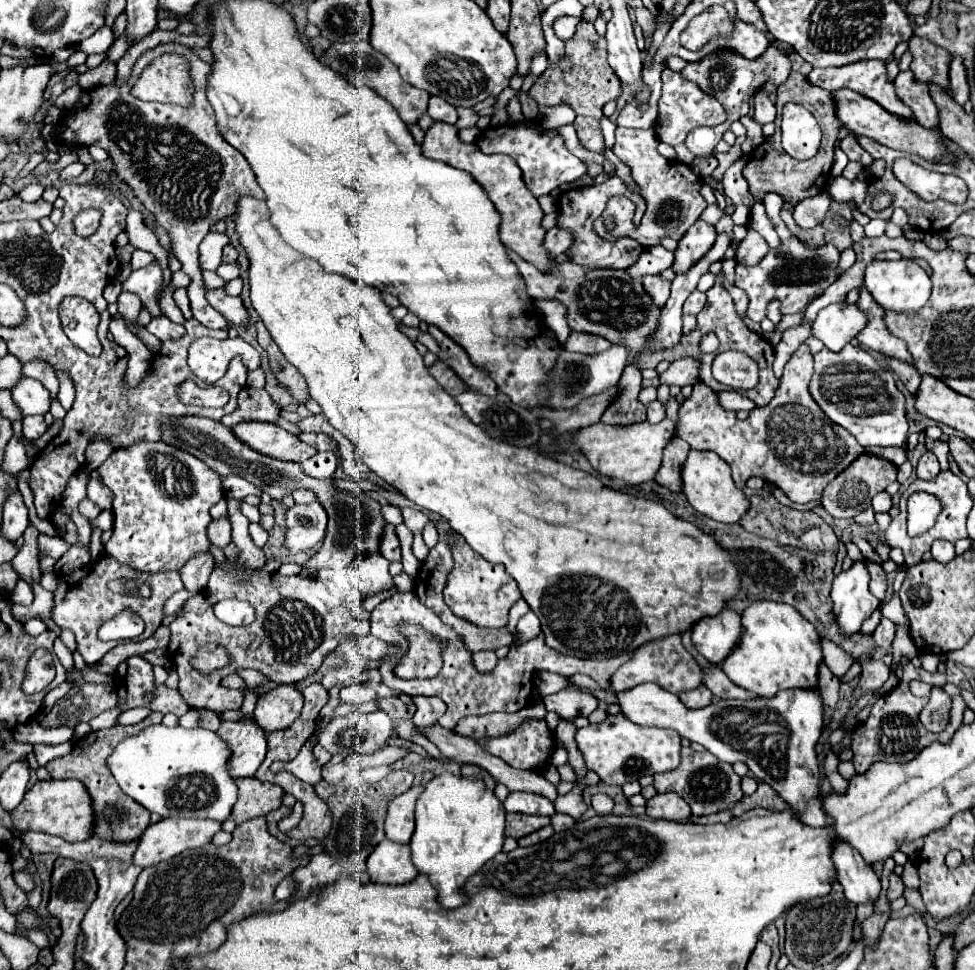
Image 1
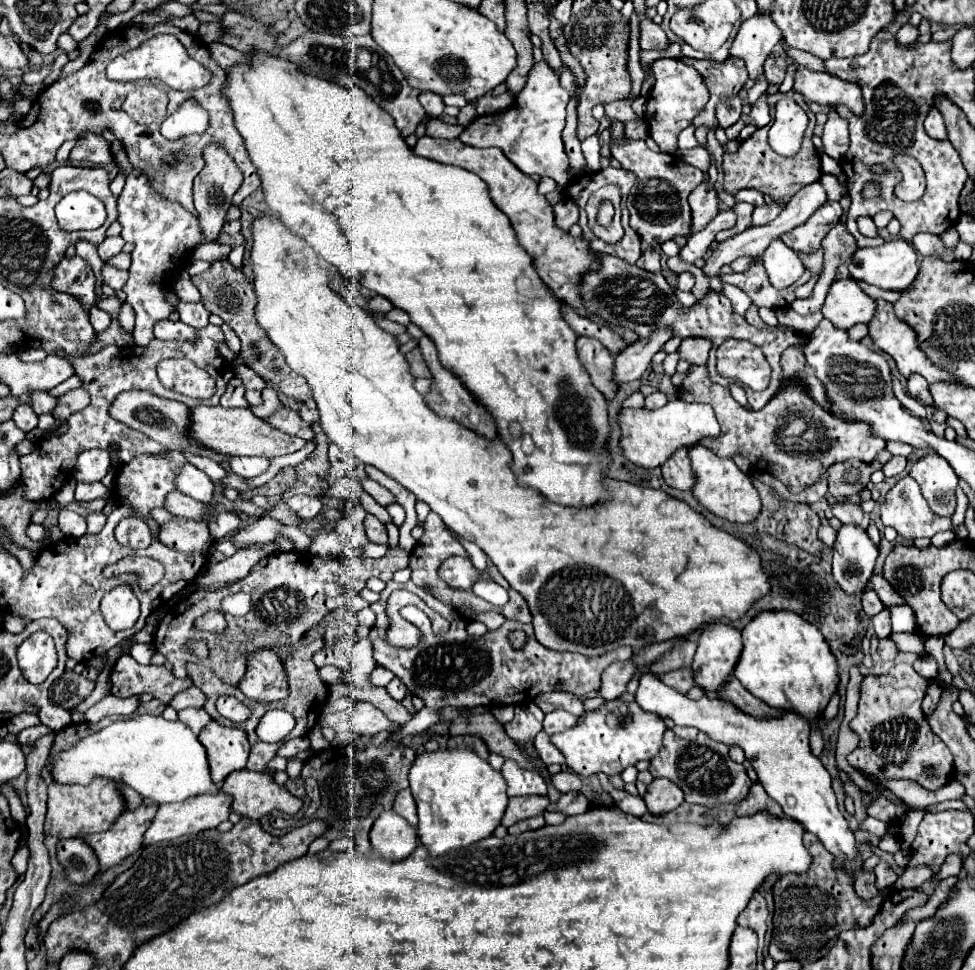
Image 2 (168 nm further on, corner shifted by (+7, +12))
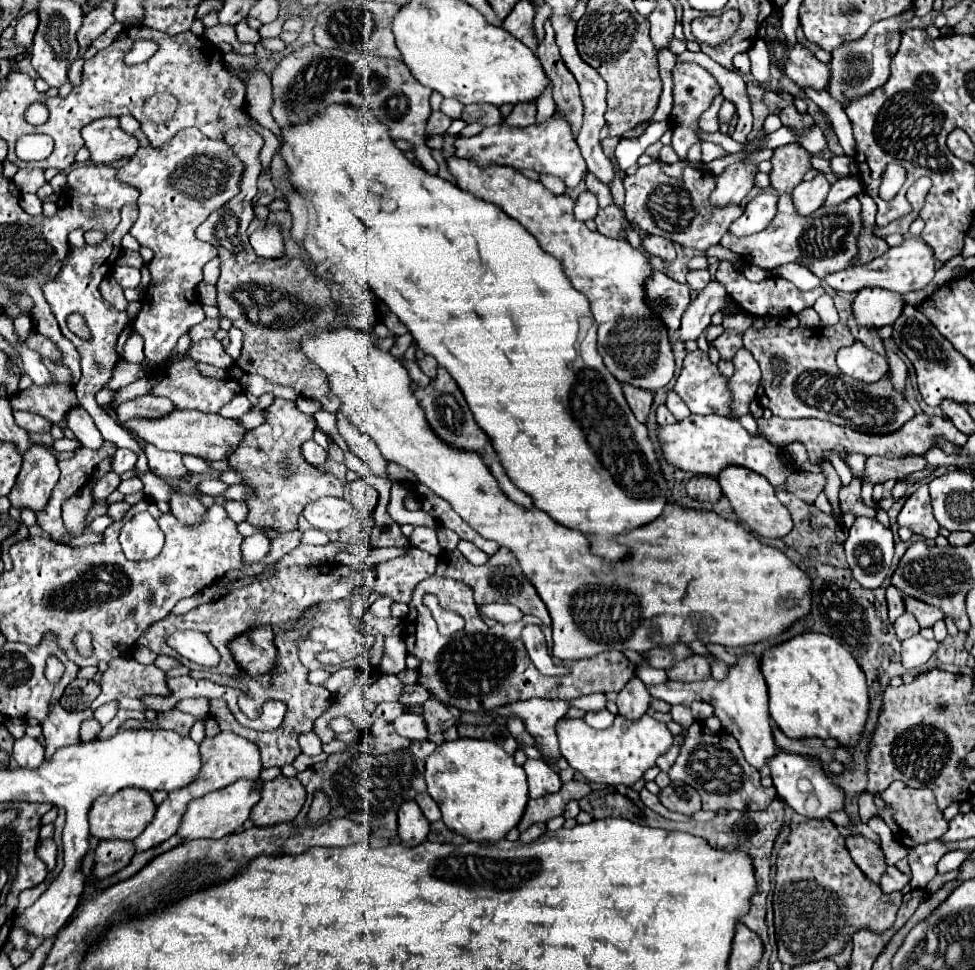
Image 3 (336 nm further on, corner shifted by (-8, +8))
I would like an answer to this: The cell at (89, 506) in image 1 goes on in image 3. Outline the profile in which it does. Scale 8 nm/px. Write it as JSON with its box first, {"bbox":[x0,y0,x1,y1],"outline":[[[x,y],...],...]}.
{"bbox":[91,472,121,502],"outline":[[[109,472],[109,474],[101,476],[101,478],[95,478],[95,480],[93,480],[93,486],[91,486],[91,496],[93,496],[93,500],[95,500],[95,502],[105,500],[113,490],[117,490],[119,482],[121,482],[121,478],[115,476],[113,472]]]}

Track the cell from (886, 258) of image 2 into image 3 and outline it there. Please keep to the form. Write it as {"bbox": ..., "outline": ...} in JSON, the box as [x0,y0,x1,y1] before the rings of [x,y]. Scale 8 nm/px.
{"bbox":[825,238,935,294],"outline":[[[905,238],[905,242],[901,246],[889,248],[883,256],[879,256],[859,268],[847,268],[847,270],[841,270],[835,274],[827,274],[825,278],[827,278],[827,284],[837,292],[841,292],[841,290],[857,292],[865,286],[881,286],[881,288],[905,294],[911,290],[925,288],[933,280],[933,276],[935,276],[935,260],[933,260],[931,248],[919,238]]]}

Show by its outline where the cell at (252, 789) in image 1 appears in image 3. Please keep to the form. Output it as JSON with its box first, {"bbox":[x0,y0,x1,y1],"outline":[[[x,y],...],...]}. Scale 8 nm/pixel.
{"bbox":[251,774,305,828],"outline":[[[281,774],[269,782],[261,780],[259,784],[261,800],[253,806],[251,820],[261,828],[291,822],[305,804],[305,788],[297,778]]]}

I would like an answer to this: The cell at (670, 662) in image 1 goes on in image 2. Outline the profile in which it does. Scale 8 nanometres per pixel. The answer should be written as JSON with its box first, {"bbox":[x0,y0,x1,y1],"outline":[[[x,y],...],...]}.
{"bbox":[600,660,634,700],"outline":[[[626,660],[626,662],[616,662],[610,664],[604,674],[602,674],[602,688],[600,688],[600,696],[604,700],[616,700],[626,692],[628,682],[634,676],[634,662]]]}

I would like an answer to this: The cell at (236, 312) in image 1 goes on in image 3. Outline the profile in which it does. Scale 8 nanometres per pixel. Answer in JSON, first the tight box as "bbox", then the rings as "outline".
{"bbox":[197,128,379,412],"outline":[[[237,128],[225,132],[225,142],[233,154],[243,162],[243,178],[239,182],[239,194],[233,196],[219,210],[197,228],[201,240],[211,242],[219,250],[221,258],[221,276],[217,280],[217,304],[219,314],[229,318],[235,328],[243,332],[243,352],[237,364],[249,372],[267,378],[273,384],[289,386],[297,396],[321,402],[321,408],[327,412],[337,412],[339,398],[331,396],[327,388],[327,376],[319,372],[307,358],[299,352],[299,340],[311,336],[315,328],[333,328],[333,326],[353,326],[371,332],[379,316],[369,304],[359,306],[349,298],[337,284],[327,284],[321,276],[309,272],[303,260],[285,260],[285,258],[259,258],[255,256],[249,238],[247,226],[253,220],[253,196],[257,194],[257,178],[261,174],[259,148],[263,140],[251,128]]]}

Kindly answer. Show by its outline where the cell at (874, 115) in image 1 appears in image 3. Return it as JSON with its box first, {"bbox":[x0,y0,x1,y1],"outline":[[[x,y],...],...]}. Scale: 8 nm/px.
{"bbox":[775,44,829,90],"outline":[[[795,44],[789,54],[785,54],[785,46],[775,46],[777,62],[785,66],[785,74],[799,86],[799,88],[815,88],[827,90],[829,88],[829,68],[819,62],[807,48]]]}

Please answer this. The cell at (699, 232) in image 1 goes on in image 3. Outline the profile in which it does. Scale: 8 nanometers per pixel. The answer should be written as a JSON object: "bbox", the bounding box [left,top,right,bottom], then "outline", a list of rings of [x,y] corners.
{"bbox":[711,162,757,208],"outline":[[[737,162],[737,164],[731,164],[723,170],[721,176],[717,176],[717,186],[715,190],[711,192],[711,204],[717,206],[717,208],[725,208],[729,204],[741,204],[741,200],[749,194],[749,190],[753,188],[753,178],[755,178],[755,172],[757,172],[757,164],[751,164],[751,162]]]}

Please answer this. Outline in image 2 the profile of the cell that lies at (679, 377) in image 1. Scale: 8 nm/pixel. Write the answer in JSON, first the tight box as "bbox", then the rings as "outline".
{"bbox":[680,338,712,364],"outline":[[[684,338],[680,344],[680,358],[690,364],[706,364],[712,342],[708,338]]]}

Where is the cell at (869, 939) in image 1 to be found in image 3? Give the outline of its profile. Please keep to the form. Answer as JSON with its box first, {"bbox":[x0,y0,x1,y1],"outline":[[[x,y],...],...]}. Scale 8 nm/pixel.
{"bbox":[847,836,887,884],"outline":[[[849,836],[847,838],[847,850],[853,856],[853,862],[863,870],[863,874],[873,882],[879,884],[881,876],[887,868],[885,864],[885,856],[879,844],[863,838],[863,836]]]}

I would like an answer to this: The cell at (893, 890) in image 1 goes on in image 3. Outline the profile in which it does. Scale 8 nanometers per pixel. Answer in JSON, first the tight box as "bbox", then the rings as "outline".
{"bbox":[881,866,909,894],"outline":[[[887,866],[887,872],[883,874],[883,880],[881,880],[883,892],[889,894],[895,890],[901,890],[907,884],[909,884],[909,876],[905,876],[901,870],[897,870],[897,866]]]}

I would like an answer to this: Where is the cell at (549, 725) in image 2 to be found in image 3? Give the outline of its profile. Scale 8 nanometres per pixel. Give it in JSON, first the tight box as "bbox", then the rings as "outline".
{"bbox":[583,710,615,728],"outline":[[[609,710],[587,712],[587,714],[583,716],[583,720],[585,720],[589,726],[593,726],[593,728],[607,728],[607,726],[613,724],[613,718],[615,718],[615,716],[613,716]]]}

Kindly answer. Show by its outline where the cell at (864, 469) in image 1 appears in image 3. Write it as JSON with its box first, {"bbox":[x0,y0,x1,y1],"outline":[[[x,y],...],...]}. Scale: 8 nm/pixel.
{"bbox":[859,456,923,484],"outline":[[[869,456],[865,462],[865,470],[863,476],[859,476],[861,482],[869,482],[869,484],[883,484],[887,480],[901,480],[903,476],[923,470],[923,458],[921,456],[903,456],[897,460],[889,460],[889,458],[879,458],[879,456]]]}

